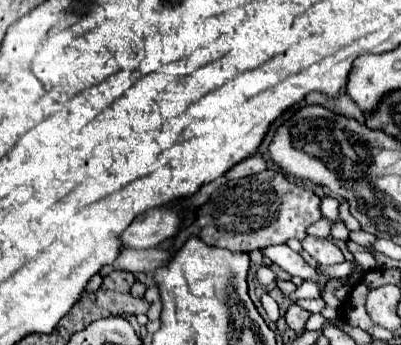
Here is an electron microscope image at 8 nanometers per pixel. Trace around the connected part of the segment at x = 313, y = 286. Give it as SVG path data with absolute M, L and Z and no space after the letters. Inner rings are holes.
M305 280L293 294L289 294L289 298L291 298L293 302L299 300L299 298L317 298L317 296L321 296L321 290L319 290L317 284L319 284L319 282Z

